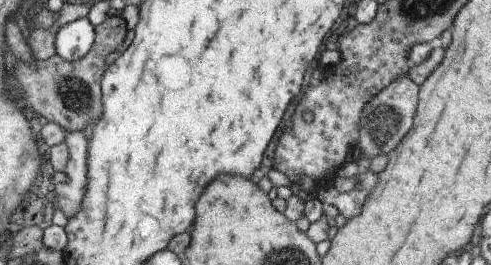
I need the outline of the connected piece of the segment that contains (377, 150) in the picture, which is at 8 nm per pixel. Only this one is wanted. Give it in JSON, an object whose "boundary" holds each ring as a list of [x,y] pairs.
{"boundary":[[[400,75],[364,105],[359,126],[361,154],[368,154],[374,158],[377,154],[386,153],[388,150],[392,152],[398,146],[398,142],[406,136],[406,132],[412,126],[419,89],[420,87],[408,75]]]}

